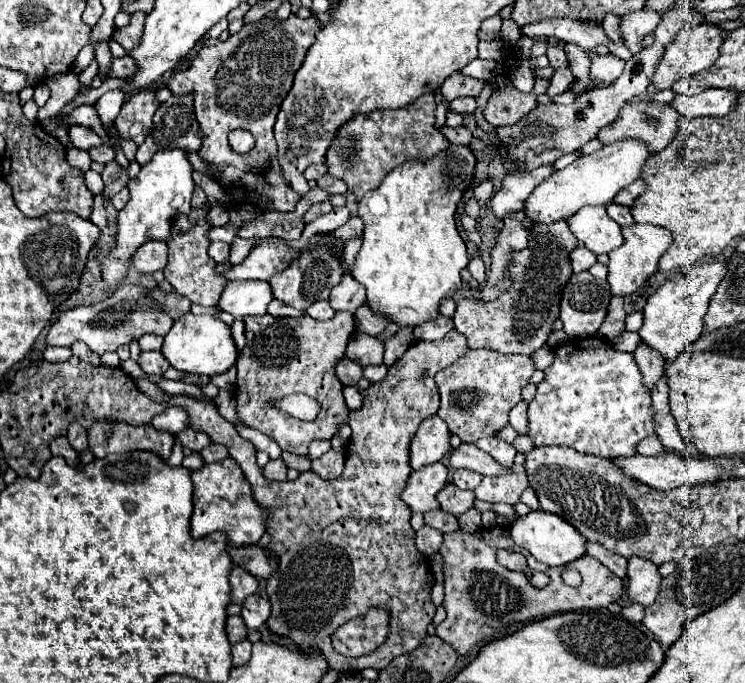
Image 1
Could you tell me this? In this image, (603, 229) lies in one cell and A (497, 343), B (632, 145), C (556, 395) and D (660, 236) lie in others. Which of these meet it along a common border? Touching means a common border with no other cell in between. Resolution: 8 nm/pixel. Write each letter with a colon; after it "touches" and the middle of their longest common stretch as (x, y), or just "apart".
A: touches (571, 231)
B: touches (585, 206)
C: apart
D: touches (621, 244)

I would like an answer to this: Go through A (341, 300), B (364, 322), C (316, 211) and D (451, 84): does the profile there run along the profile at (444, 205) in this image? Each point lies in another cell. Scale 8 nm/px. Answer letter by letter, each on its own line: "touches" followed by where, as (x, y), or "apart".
A: touches (361, 285)
B: touches (377, 314)
C: apart
D: apart

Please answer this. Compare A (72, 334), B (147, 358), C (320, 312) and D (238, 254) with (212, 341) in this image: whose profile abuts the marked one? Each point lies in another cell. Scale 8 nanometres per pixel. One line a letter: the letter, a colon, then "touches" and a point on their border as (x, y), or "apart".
A: touches (170, 328)
B: touches (164, 358)
C: apart
D: apart

